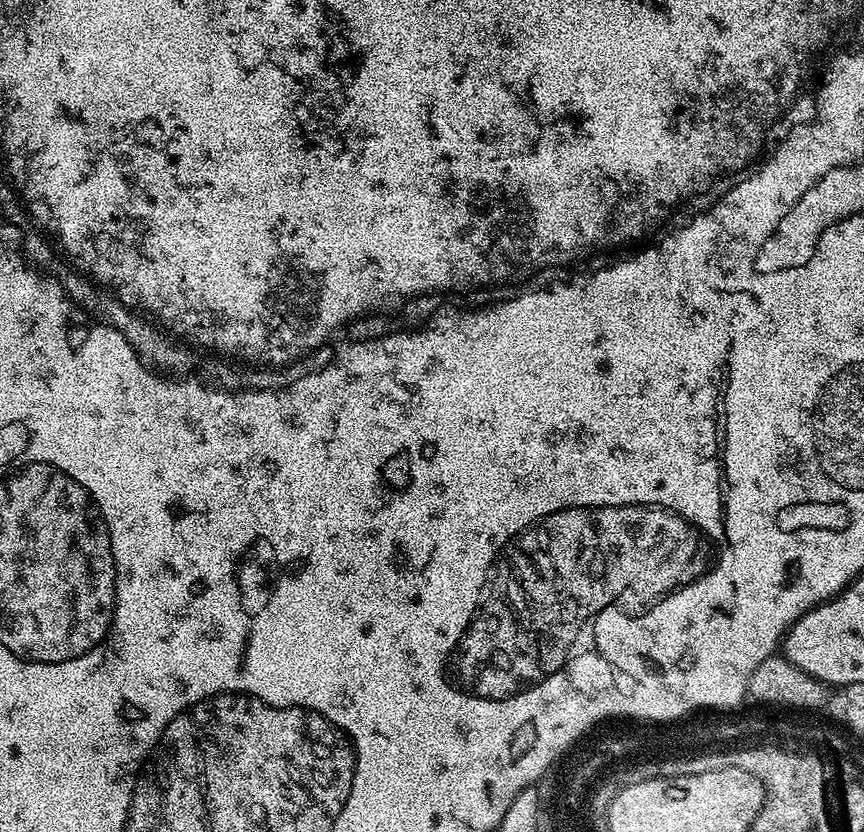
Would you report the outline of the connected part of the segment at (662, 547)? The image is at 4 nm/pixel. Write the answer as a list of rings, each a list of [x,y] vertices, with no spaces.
[[[627,504],[609,508],[563,508],[561,512],[545,516],[525,532],[508,541],[506,547],[499,553],[494,564],[494,575],[486,588],[486,595],[476,610],[476,624],[472,623],[467,636],[463,636],[464,644],[458,644],[453,655],[455,665],[452,667],[451,679],[455,681],[462,678],[464,684],[468,684],[468,688],[476,688],[476,692],[512,692],[512,688],[520,688],[520,684],[528,684],[528,680],[536,680],[536,676],[542,675],[542,670],[546,666],[544,652],[559,654],[563,648],[568,648],[568,644],[572,644],[572,636],[576,636],[576,628],[580,628],[580,620],[584,620],[588,612],[596,612],[600,604],[612,604],[613,621],[650,620],[654,614],[658,614],[658,609],[652,608],[652,604],[656,604],[656,600],[660,600],[660,596],[664,596],[668,588],[676,588],[676,584],[684,584],[684,580],[692,580],[692,576],[696,576],[700,568],[705,568],[710,563],[708,547],[710,544],[705,533],[701,532],[691,520],[685,520],[675,510],[658,508],[650,504]]]

